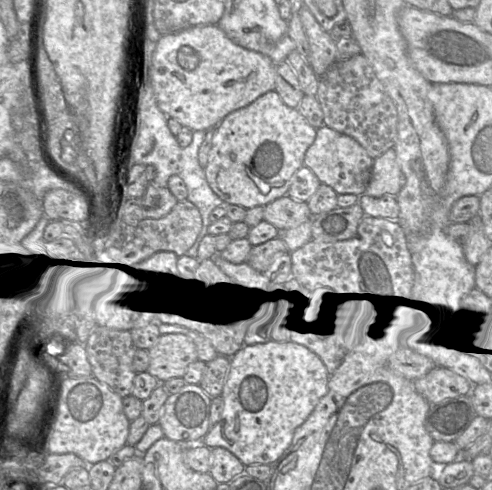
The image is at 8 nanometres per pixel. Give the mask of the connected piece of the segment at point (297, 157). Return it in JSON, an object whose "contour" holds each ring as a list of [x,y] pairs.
{"contour":[[[275,90],[264,93],[249,105],[229,113],[214,129],[208,162],[204,168],[210,188],[225,203],[246,209],[266,206],[287,195],[292,177],[302,167],[305,152],[315,140],[316,131],[317,128],[310,125],[296,108],[286,105]]]}

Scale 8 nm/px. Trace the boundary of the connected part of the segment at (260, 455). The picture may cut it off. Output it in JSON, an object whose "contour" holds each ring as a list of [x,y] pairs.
{"contour":[[[292,337],[248,342],[231,357],[221,393],[224,401],[221,419],[211,426],[201,442],[209,448],[226,448],[245,466],[274,464],[291,445],[295,430],[308,419],[321,398],[326,395],[330,376],[315,350]]]}

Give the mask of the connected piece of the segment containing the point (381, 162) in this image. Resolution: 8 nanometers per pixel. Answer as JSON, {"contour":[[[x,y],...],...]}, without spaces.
{"contour":[[[389,148],[374,159],[371,177],[364,193],[372,197],[384,194],[396,196],[402,186],[403,174],[397,163],[395,150]]]}

